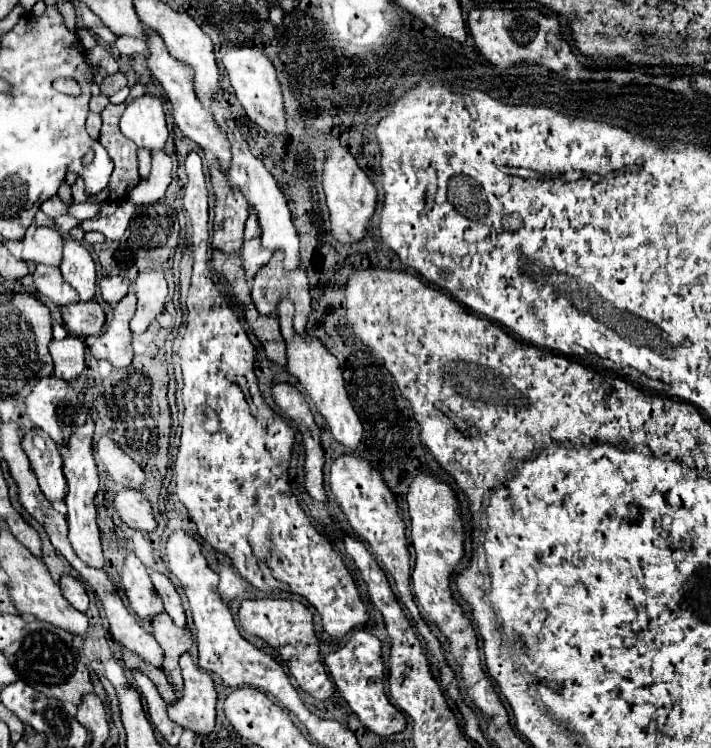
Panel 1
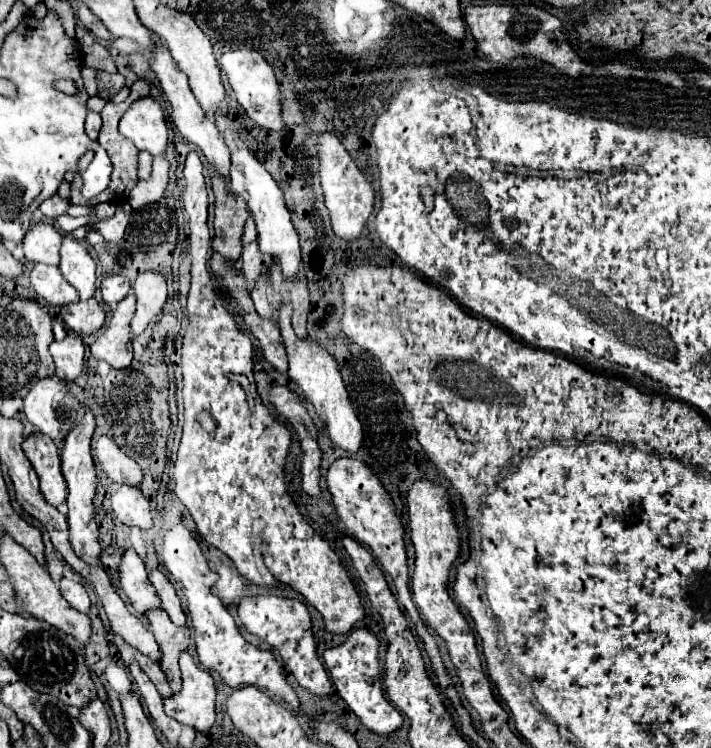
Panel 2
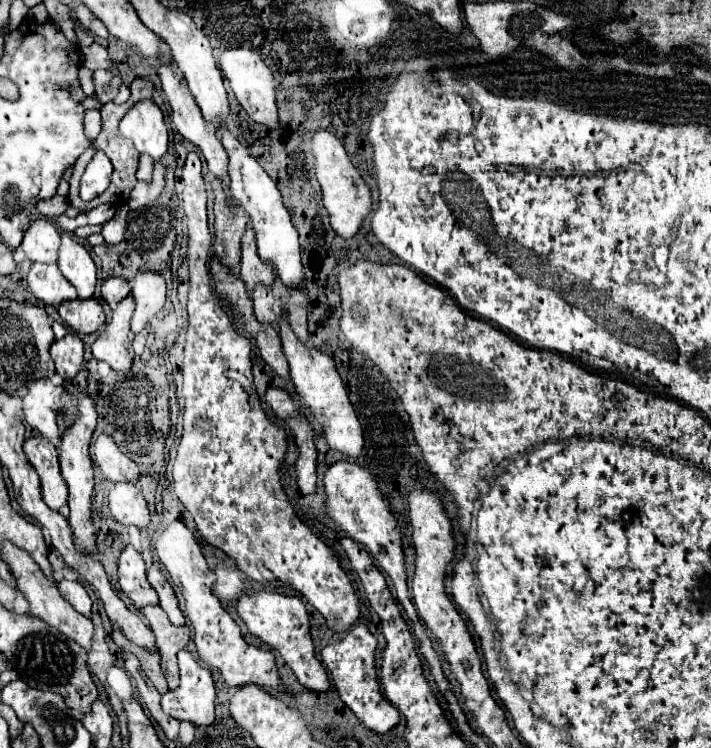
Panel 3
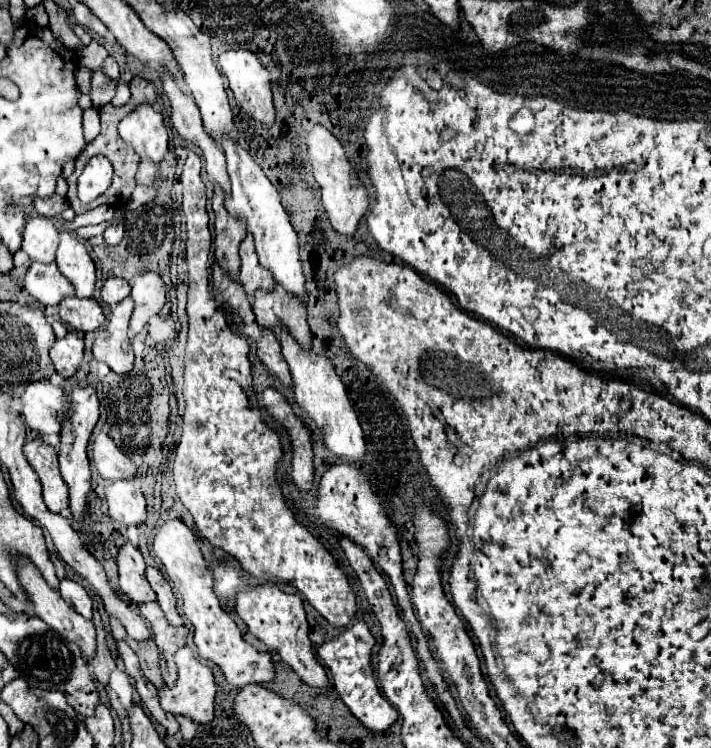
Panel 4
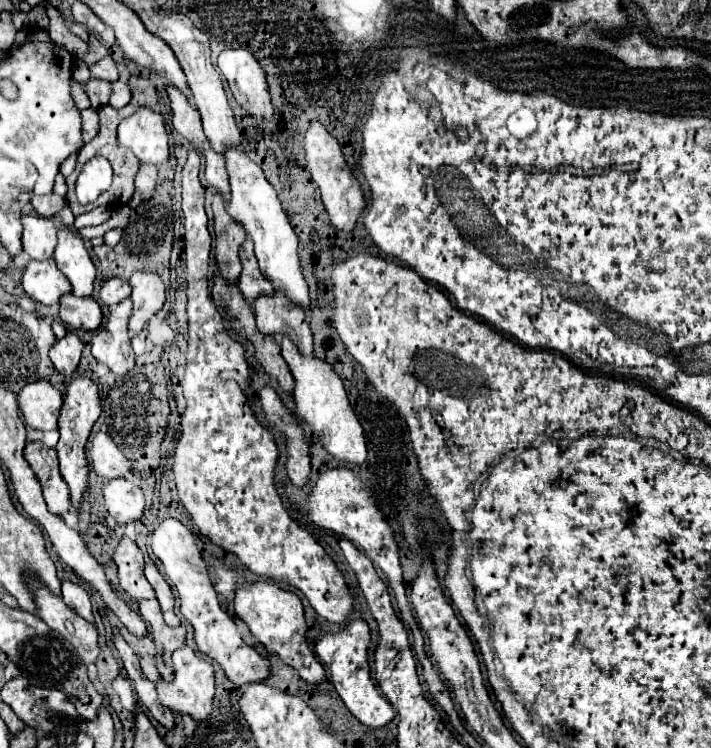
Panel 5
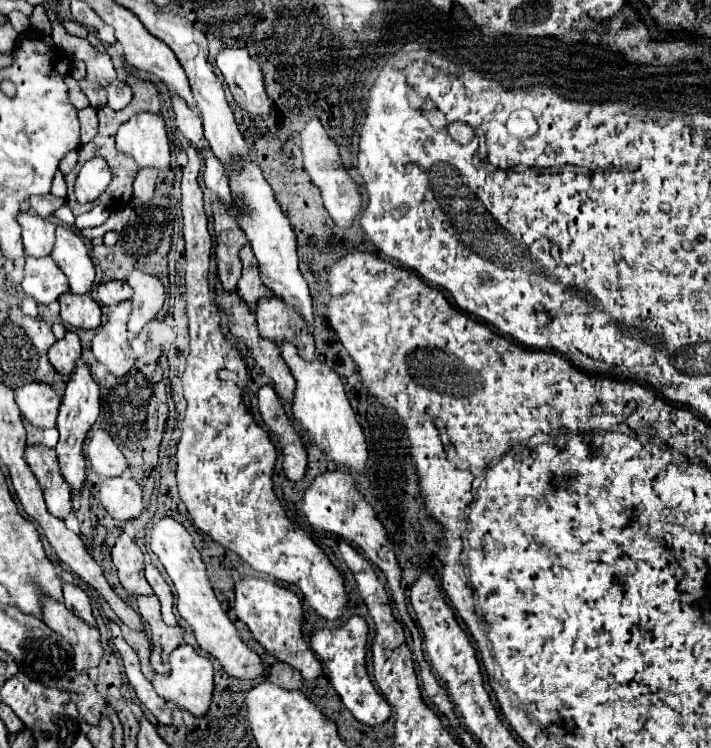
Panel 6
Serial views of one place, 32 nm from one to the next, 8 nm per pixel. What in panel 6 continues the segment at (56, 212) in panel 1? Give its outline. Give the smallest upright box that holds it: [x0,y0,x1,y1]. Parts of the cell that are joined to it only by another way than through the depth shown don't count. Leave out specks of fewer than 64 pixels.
[30,194,64,216]

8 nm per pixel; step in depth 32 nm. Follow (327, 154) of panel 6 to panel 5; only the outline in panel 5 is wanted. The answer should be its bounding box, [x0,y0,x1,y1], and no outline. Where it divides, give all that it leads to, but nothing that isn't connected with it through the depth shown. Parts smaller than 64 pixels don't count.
[304,122,366,232]

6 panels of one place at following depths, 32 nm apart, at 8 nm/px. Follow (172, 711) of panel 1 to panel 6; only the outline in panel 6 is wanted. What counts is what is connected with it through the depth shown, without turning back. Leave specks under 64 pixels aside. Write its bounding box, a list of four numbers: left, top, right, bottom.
[152,644,214,718]

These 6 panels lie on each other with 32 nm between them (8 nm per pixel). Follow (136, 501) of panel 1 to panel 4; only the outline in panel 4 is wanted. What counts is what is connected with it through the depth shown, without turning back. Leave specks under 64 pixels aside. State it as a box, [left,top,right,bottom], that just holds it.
[106,480,146,524]

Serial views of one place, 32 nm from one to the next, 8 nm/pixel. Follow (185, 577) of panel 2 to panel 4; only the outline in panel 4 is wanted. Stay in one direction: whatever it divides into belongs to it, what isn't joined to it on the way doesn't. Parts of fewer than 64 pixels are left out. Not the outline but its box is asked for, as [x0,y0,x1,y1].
[152,520,276,688]

